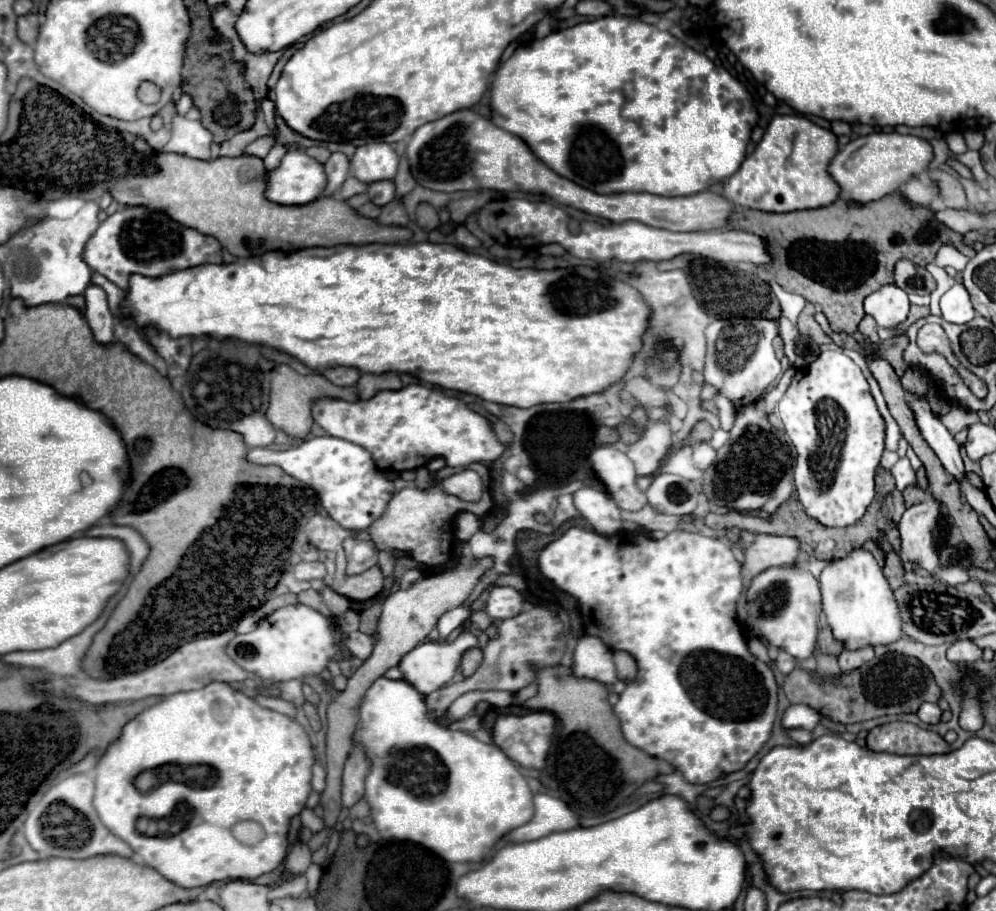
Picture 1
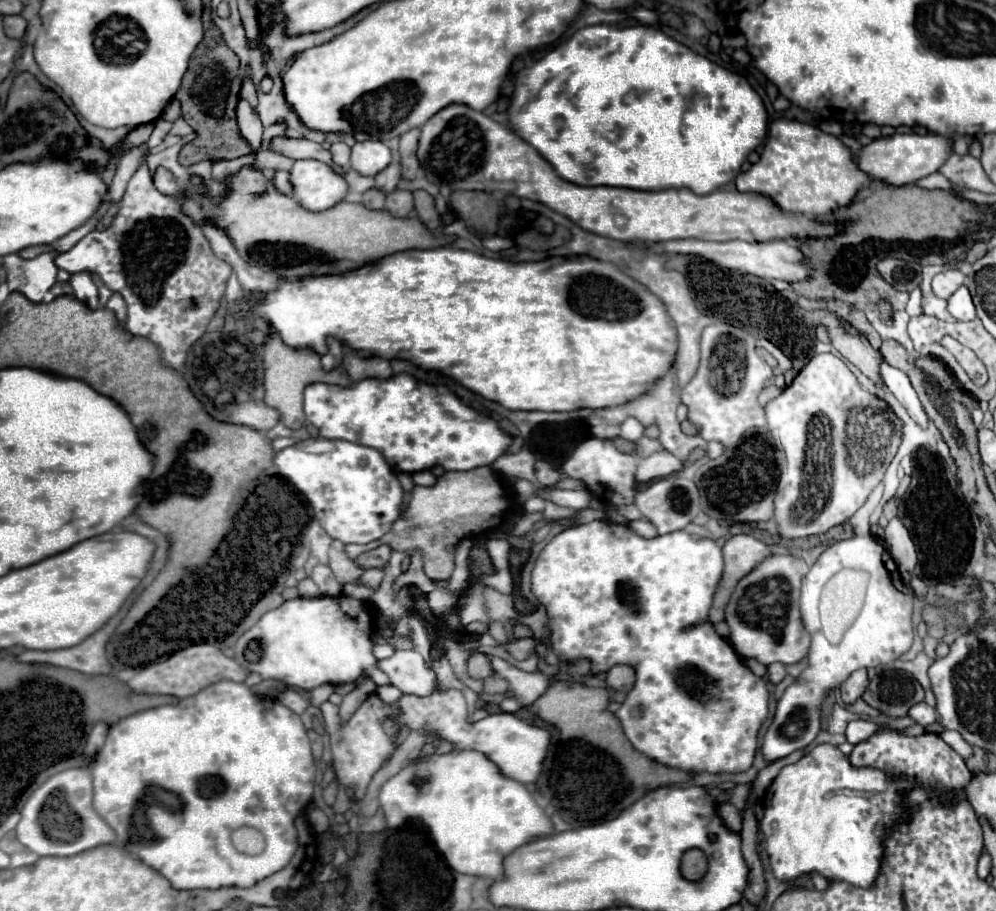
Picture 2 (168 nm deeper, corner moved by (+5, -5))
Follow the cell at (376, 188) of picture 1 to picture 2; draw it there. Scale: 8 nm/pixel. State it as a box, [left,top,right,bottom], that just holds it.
[374,163,400,193]

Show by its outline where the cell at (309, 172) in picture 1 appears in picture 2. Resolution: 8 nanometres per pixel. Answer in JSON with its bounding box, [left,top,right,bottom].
[290,159,348,211]

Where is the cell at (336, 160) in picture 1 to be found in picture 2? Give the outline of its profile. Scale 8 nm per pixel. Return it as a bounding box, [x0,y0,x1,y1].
[330,143,350,167]

